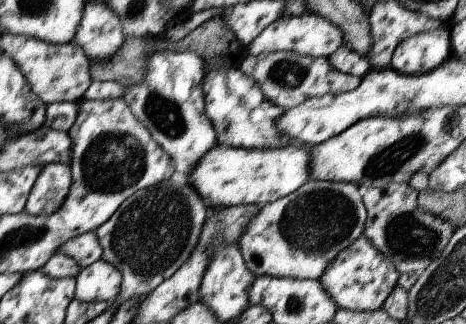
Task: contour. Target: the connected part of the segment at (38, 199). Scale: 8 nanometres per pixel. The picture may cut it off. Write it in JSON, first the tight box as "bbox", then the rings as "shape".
{"bbox":[24,164,72,216],"shape":[[[46,164],[27,195],[24,211],[33,216],[47,216],[57,212],[66,199],[72,182],[69,164]]]}

